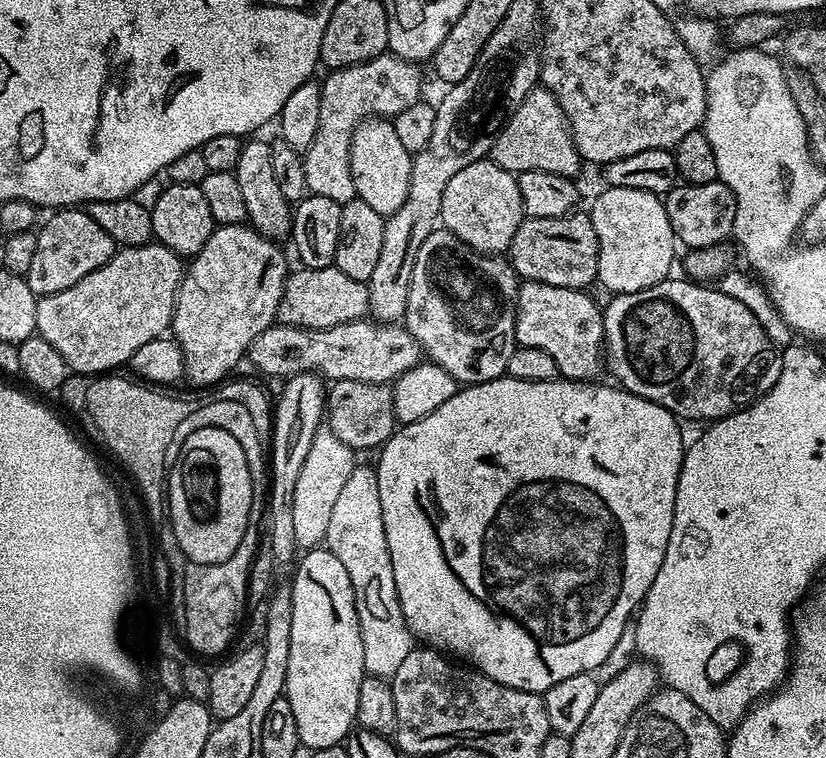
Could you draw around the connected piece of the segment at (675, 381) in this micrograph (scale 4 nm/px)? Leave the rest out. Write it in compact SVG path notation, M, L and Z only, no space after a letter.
M669 278L634 294L617 292L608 305L603 305L606 368L625 392L633 392L670 410L681 421L720 420L753 404L778 382L780 352L741 302L724 294L719 287L679 279Z

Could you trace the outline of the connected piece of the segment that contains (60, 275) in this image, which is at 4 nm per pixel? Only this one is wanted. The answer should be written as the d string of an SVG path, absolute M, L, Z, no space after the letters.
M69 206L53 211L49 216L52 217L45 222L44 229L42 224L36 232L34 258L26 274L30 290L38 298L58 294L74 286L74 282L82 282L86 274L106 266L106 262L118 251L118 246L110 238L110 234L106 234L106 230L102 230L102 226L98 226L98 222L94 222L94 218L90 218L86 210Z

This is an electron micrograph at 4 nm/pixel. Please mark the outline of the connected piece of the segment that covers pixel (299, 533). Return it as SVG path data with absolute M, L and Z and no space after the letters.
M319 430L314 434L294 489L294 533L297 549L318 548L324 544L326 526L330 526L330 514L340 496L342 485L358 466L356 456L353 448L346 446L346 442L342 442L342 438L338 438L333 432Z

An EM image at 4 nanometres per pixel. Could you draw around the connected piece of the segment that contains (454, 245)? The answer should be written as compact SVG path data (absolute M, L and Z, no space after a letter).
M440 226L430 233L418 250L410 290L406 298L403 327L418 342L421 353L431 363L442 366L453 376L457 385L467 386L497 380L505 375L510 354L518 347L516 342L516 289L518 277L511 263L500 254L481 254L462 242L447 228Z

